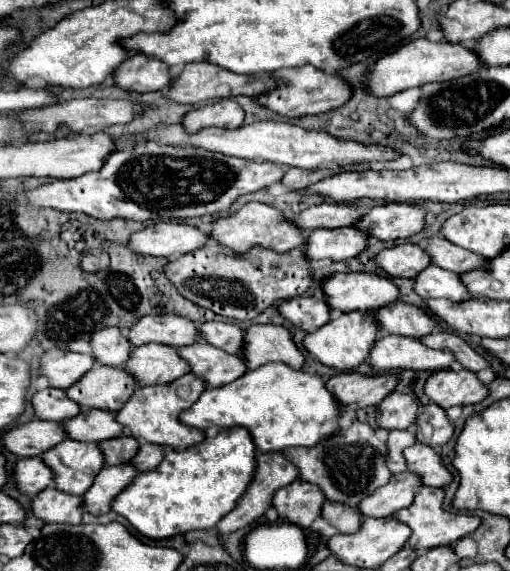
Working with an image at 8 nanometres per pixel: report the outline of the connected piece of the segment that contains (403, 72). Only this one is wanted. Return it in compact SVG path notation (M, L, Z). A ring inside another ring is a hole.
M415 39L411 43L401 45L395 53L389 53L381 57L371 69L369 69L369 79L367 87L371 89L373 95L377 97L389 97L399 91L419 87L425 83L435 83L435 81L451 81L465 77L469 73L475 73L477 69L485 67L481 57L473 53L471 49L459 45L459 43L449 43L449 41L427 41L427 39Z

